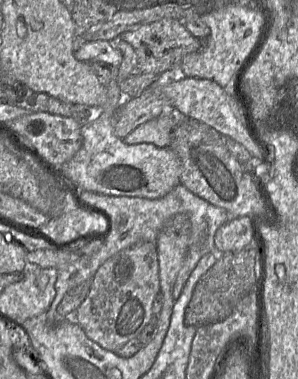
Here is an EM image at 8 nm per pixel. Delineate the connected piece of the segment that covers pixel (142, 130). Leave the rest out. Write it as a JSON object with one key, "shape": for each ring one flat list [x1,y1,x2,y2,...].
{"shape":[[170,110,139,125,123,141,129,145,149,143,159,148,169,147,173,129,188,119,179,111]]}

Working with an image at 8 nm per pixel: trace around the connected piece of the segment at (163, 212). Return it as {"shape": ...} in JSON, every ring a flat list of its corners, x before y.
{"shape":[[181,183,175,186,169,193,161,198,150,199,144,197,113,196,88,190,80,190,80,196,92,210,98,210,107,217,108,229,98,236,101,246,91,254,83,255,76,261,58,268,55,282,56,295,47,310,47,322,55,323,58,318,58,308,64,295,73,287,92,280,96,271,109,257,120,250,131,247,141,241,155,242,158,233,163,229,166,222,175,214,185,213,191,222,190,245,195,245,202,255,212,252,216,258,221,251,215,249,214,236,217,229,225,222,230,221,224,208,215,206,197,196]]}

